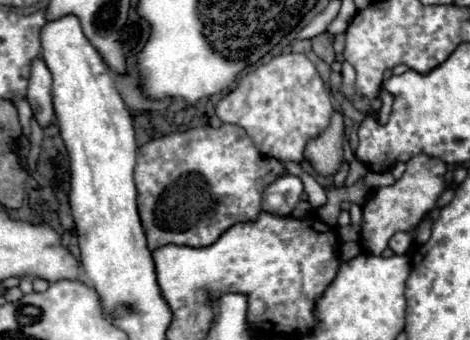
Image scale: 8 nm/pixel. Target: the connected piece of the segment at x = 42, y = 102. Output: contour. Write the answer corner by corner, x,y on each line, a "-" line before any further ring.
41,58
33,60
27,100
33,108
33,114
35,114
37,122
43,128
47,128
55,122
53,100
51,100
51,72
49,72
49,68
45,66
45,62

